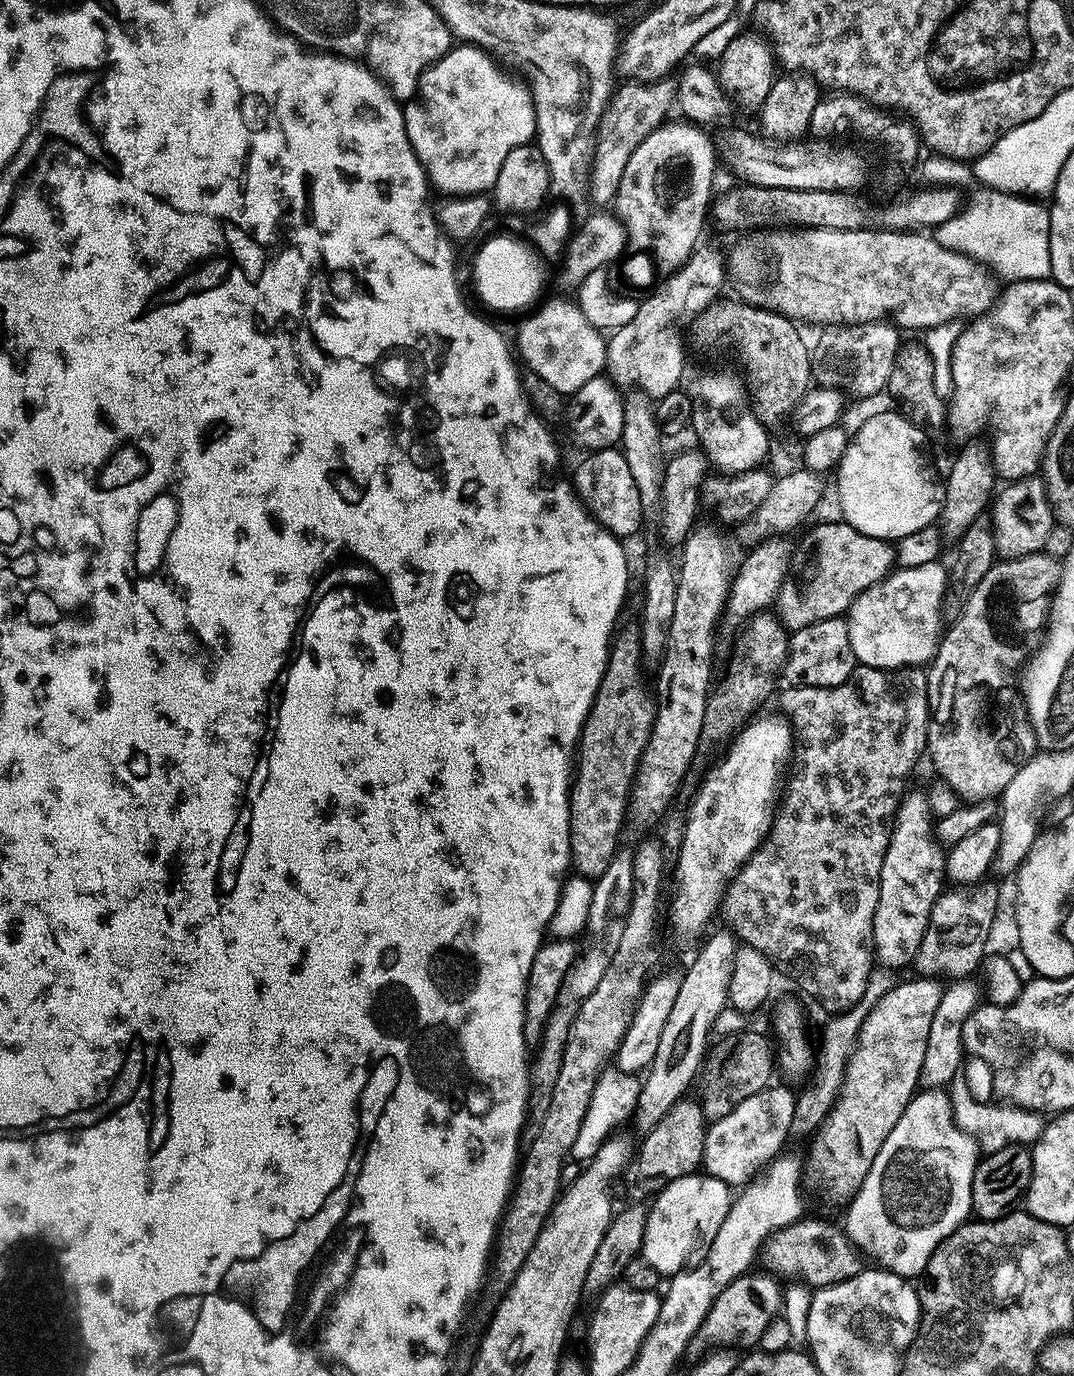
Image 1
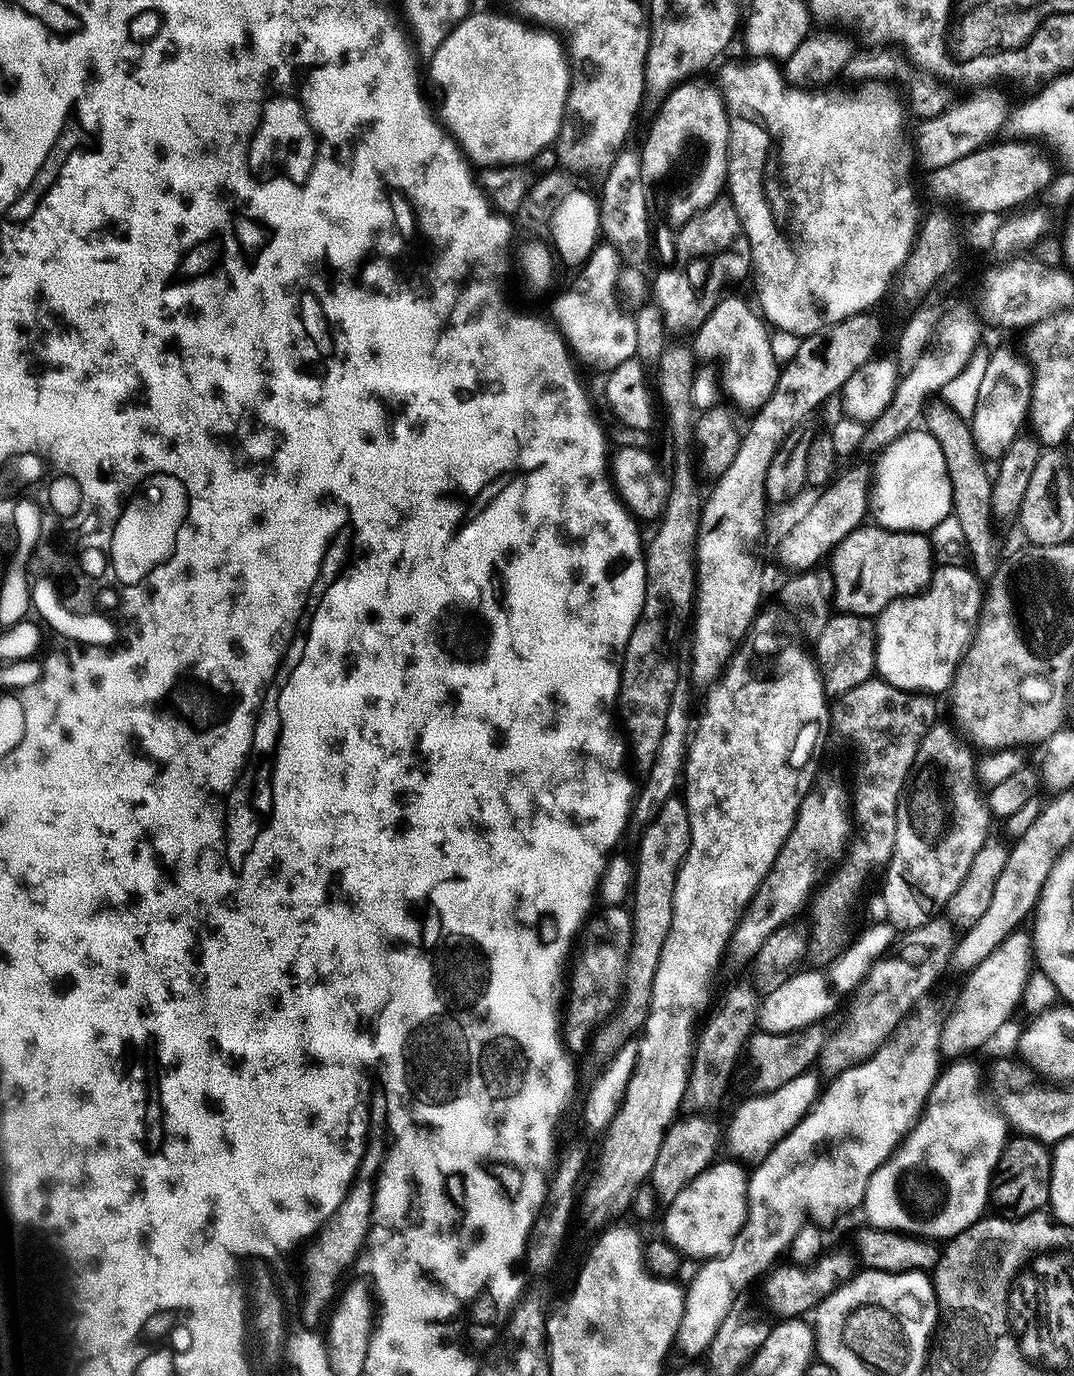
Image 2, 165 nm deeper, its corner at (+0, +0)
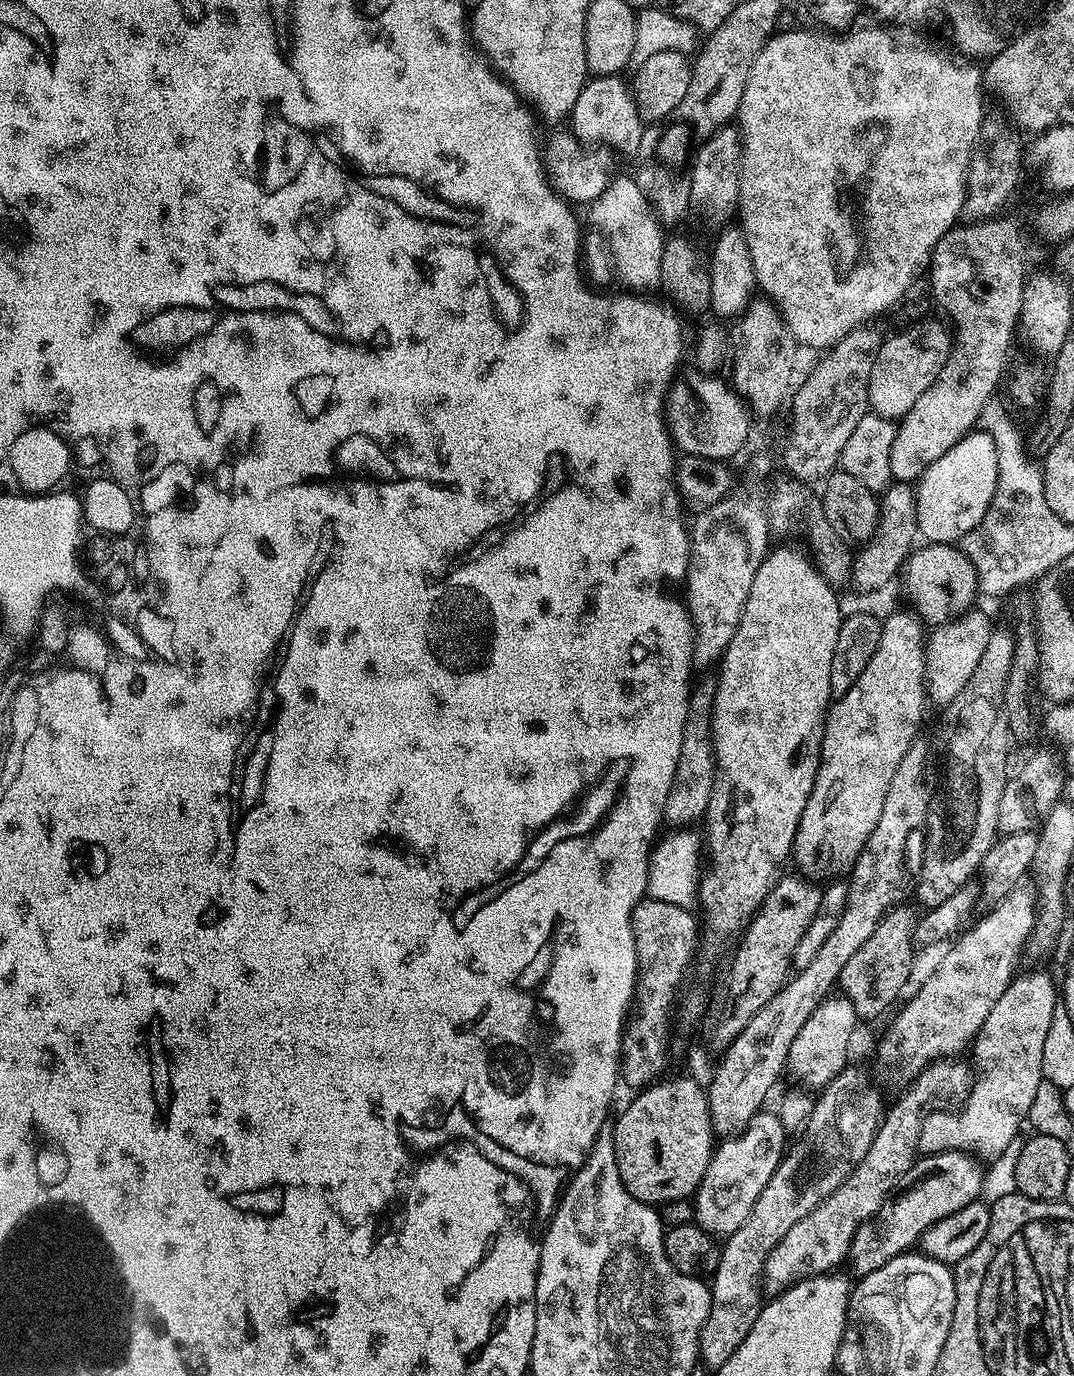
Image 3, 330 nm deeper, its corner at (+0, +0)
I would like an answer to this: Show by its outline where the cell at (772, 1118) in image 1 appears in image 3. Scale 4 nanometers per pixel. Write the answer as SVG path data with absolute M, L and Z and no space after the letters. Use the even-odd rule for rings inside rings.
M833 995L819 1004L814 1014L806 1018L806 1026L798 1030L798 1038L790 1042L786 1068L789 1073L792 1071L793 1078L800 1083L797 1085L808 1090L823 1090L838 1073L849 1067L848 1047L852 1044L852 1031L855 1030L856 1024L858 1025L858 1017L854 1006L845 1000L843 995Z

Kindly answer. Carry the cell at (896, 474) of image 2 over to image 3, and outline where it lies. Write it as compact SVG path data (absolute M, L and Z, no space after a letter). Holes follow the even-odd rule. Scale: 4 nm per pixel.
M983 430L968 432L915 481L917 533L929 544L955 545L982 520L997 482L994 442Z

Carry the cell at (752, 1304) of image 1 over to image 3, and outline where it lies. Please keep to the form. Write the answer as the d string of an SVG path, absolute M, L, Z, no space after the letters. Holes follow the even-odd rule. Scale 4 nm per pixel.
M953 1150L921 1155L912 1168L902 1174L898 1190L884 1201L876 1215L858 1226L850 1242L846 1268L856 1278L882 1270L886 1262L919 1245L921 1234L930 1230L934 1222L946 1218L946 1214L954 1214L954 1210L962 1210L962 1206L977 1203L983 1178L981 1165L969 1153Z

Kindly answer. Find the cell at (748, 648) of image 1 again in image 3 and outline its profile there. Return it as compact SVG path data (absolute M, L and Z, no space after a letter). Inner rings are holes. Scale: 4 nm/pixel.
M889 483L879 497L880 517L876 529L863 546L855 549L852 557L851 587L860 592L876 592L892 579L897 579L909 553L918 540L916 531L916 490L911 483Z

